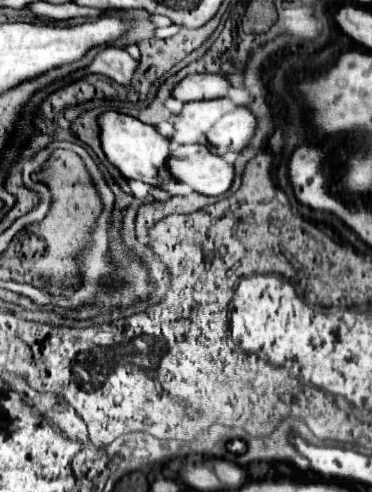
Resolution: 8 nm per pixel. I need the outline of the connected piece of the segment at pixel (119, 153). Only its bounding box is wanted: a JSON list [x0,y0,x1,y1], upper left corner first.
[97,110,171,184]

